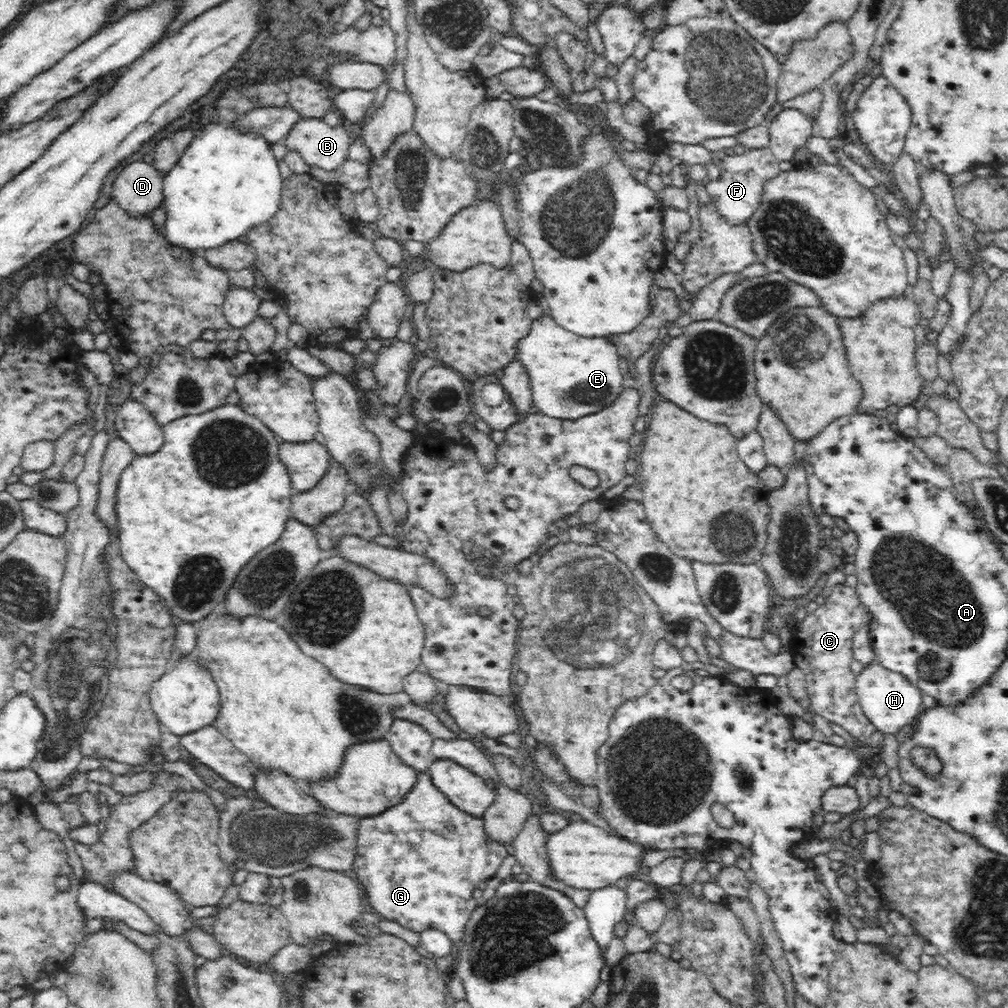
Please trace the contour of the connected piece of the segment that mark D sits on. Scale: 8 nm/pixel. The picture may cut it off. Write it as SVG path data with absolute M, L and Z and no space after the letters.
M132 162L114 178L114 200L130 215L146 215L164 201L163 176L146 162Z

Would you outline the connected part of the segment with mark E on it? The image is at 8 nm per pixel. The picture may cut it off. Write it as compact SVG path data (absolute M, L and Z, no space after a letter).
M550 315L534 319L525 337L517 340L514 358L526 371L533 408L557 420L579 420L600 412L623 391L617 348L605 337L588 338L562 328Z

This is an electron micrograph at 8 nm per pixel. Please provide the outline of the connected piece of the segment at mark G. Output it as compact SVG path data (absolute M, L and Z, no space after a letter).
M427 770L417 771L415 775L414 786L400 804L377 815L362 816L358 856L351 874L363 884L370 906L377 911L377 915L415 933L440 930L448 934L453 943L460 945L466 924L479 905L476 885L481 880L494 877L508 851L506 844L486 833L484 816L472 816L452 804L434 784Z

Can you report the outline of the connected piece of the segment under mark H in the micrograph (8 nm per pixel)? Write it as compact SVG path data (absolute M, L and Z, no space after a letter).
M876 660L856 677L858 700L866 717L882 734L896 733L918 718L923 692L906 675L890 670Z

